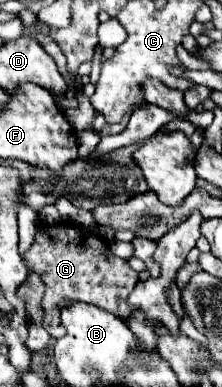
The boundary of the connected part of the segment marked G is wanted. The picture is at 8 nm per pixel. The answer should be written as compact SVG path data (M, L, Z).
M58 222L58 224L40 224L34 236L32 246L24 254L24 262L30 274L40 276L44 282L44 296L40 308L44 310L42 326L52 338L62 338L66 328L58 318L58 306L62 302L86 302L98 306L114 316L126 320L134 312L134 306L126 302L130 290L138 284L138 272L134 272L124 258L118 258L108 248L108 242L90 230L82 230L78 224Z

